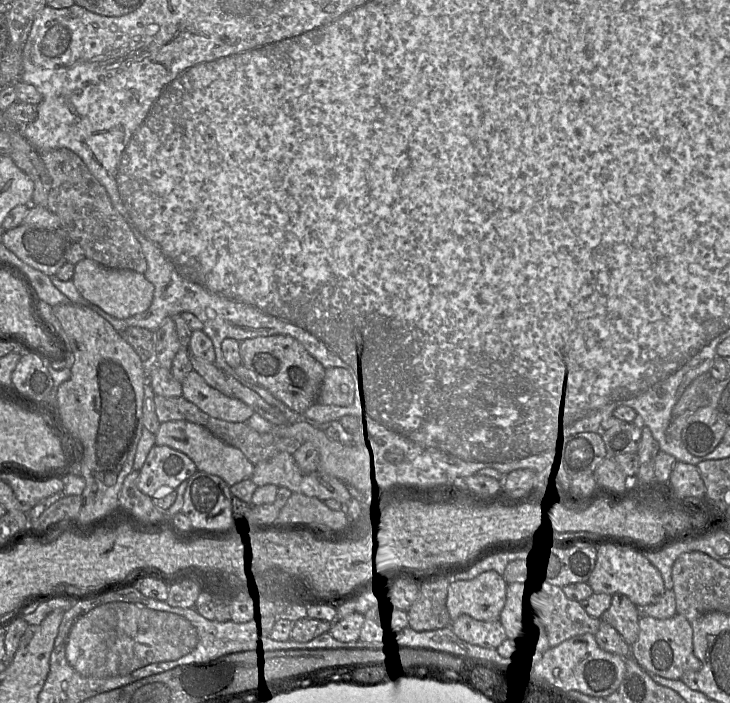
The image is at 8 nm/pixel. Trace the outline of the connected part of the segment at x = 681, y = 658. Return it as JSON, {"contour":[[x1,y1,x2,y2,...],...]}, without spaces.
{"contour":[[682,615,669,619,641,617,638,621,639,634,631,645,631,656,644,671,671,680,681,680,687,672,698,671,700,660,693,653,691,623]]}

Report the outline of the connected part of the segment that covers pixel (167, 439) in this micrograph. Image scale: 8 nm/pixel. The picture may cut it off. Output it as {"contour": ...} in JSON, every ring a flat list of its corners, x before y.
{"contour":[[173,420,160,424,155,434,155,445,166,445,187,455,202,471,224,480,229,486,236,486,240,482,250,479,254,464,238,448,231,446,202,425,185,420]]}

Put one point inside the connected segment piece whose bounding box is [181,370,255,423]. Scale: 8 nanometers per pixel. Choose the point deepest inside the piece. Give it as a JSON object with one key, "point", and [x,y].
{"point":[195,389]}

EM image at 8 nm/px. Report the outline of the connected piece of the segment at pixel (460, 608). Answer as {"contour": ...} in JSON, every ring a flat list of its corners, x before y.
{"contour":[[490,570,471,579,451,581,446,608,451,622,463,614,480,621,495,621,499,620,505,599,505,580]]}

